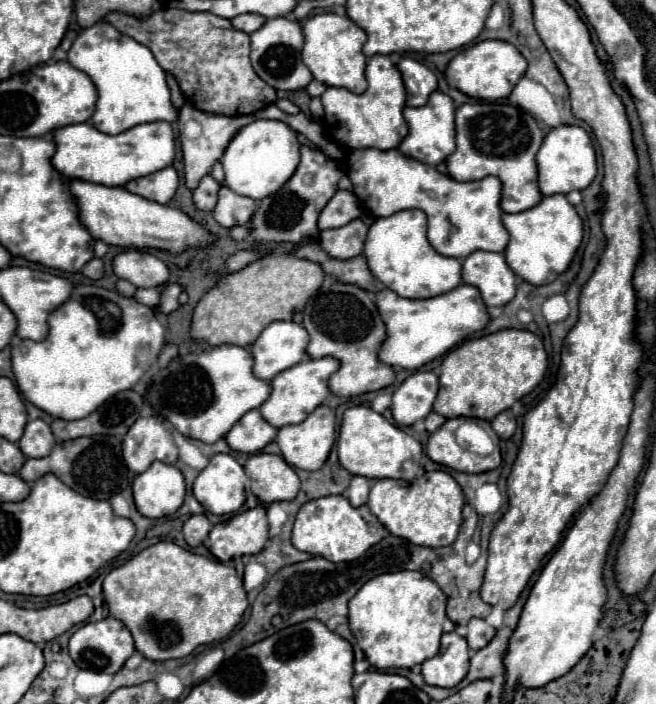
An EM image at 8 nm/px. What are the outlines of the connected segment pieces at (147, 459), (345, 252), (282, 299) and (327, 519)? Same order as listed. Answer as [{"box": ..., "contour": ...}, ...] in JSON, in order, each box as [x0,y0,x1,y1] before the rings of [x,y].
[{"box":[122,416,178,474],"contour":[[[158,416],[138,418],[134,422],[134,428],[124,436],[122,454],[126,466],[136,474],[144,472],[156,460],[164,464],[176,464],[178,460],[174,438]]]},{"box":[320,218,368,260],"contour":[[[354,218],[346,226],[320,232],[320,246],[332,258],[348,260],[348,258],[354,258],[354,256],[362,254],[366,234],[368,234],[368,226],[360,218]]]},{"box":[190,254,324,346],"contour":[[[268,254],[246,268],[224,276],[210,292],[202,296],[194,308],[190,338],[196,342],[202,340],[210,346],[250,346],[268,324],[274,320],[292,320],[290,314],[304,310],[308,298],[316,294],[322,282],[324,272],[318,264],[292,254]]]},{"box":[292,496,388,562],"contour":[[[324,496],[318,500],[306,502],[292,530],[292,544],[308,554],[322,556],[330,562],[352,562],[360,558],[370,546],[378,544],[388,530],[378,522],[378,518],[368,510],[368,506],[354,508],[344,496]]]}]

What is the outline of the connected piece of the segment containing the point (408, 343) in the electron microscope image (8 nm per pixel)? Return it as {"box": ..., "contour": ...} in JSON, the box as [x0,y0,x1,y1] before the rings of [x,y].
{"box":[376,284,490,370],"contour":[[[460,284],[458,288],[428,298],[428,300],[410,300],[398,296],[394,290],[380,290],[376,294],[378,312],[382,312],[382,320],[386,324],[386,342],[380,348],[380,360],[394,368],[408,368],[416,370],[434,358],[450,352],[458,346],[464,338],[474,332],[480,332],[488,326],[490,314],[486,304],[480,300],[478,288],[470,284]]]}

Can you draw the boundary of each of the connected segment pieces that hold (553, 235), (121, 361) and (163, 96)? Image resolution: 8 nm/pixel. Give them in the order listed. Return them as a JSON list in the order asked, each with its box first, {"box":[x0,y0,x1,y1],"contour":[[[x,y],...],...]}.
[{"box":[502,194,584,286],"contour":[[[564,194],[546,196],[538,206],[518,214],[504,214],[502,220],[510,232],[510,242],[504,250],[506,262],[522,280],[536,286],[550,284],[568,270],[584,236],[584,224]]]},{"box":[12,284,164,420],"contour":[[[78,284],[72,296],[50,314],[48,324],[50,334],[44,342],[18,340],[12,346],[12,370],[18,382],[18,390],[24,394],[24,398],[52,418],[62,420],[80,420],[82,416],[88,416],[98,406],[102,406],[110,396],[122,390],[130,390],[156,362],[158,352],[164,346],[164,326],[152,308],[100,286]]]},{"box":[68,22,178,134],"contour":[[[98,22],[84,28],[68,50],[68,62],[86,72],[98,90],[98,102],[90,124],[104,134],[120,134],[144,122],[176,122],[178,112],[170,100],[166,74],[152,52],[130,36],[122,36],[112,24]]]}]

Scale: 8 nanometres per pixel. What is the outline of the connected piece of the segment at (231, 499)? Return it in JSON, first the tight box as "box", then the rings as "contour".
{"box":[194,454,248,514],"contour":[[[216,454],[194,480],[196,500],[212,514],[238,512],[246,502],[248,476],[230,454]]]}

